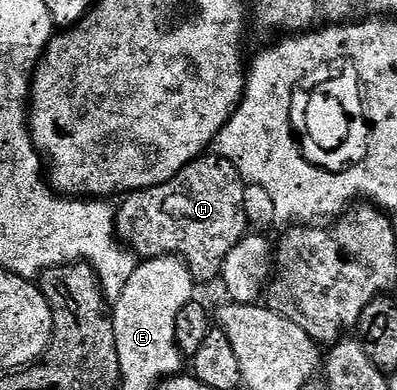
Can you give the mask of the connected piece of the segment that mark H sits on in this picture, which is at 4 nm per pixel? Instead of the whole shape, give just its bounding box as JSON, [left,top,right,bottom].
[116,155,249,282]

